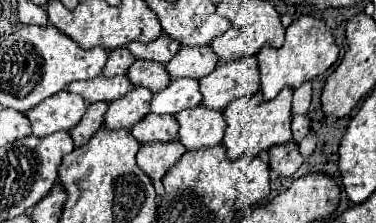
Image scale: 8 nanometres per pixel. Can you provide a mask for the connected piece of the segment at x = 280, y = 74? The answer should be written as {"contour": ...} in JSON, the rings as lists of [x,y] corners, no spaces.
{"contour":[[[301,16],[287,28],[285,42],[281,48],[265,46],[257,54],[257,64],[259,64],[259,74],[261,74],[259,82],[261,82],[263,98],[273,100],[285,86],[295,90],[303,82],[321,76],[335,64],[337,56],[339,56],[339,48],[335,46],[331,30],[325,26],[325,22],[313,16]]]}

